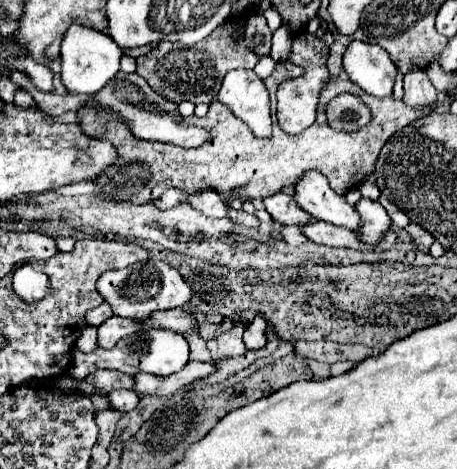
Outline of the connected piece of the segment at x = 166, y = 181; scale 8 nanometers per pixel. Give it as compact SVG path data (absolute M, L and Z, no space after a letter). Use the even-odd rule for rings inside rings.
M280 61L270 77L264 79L264 85L270 95L272 119L272 137L270 139L256 139L256 135L250 131L250 127L238 119L228 107L224 107L220 101L210 103L210 111L206 117L188 117L184 123L188 125L198 125L210 131L212 139L204 143L202 147L196 149L184 149L176 147L170 143L160 143L160 141L144 141L136 139L128 127L116 113L112 111L90 111L90 109L79 109L80 127L90 133L92 137L102 137L110 139L110 143L120 151L120 163L112 167L112 171L106 171L96 179L104 187L104 195L114 195L116 201L132 201L132 203L146 203L146 201L156 201L160 199L162 191L170 187L180 187L184 189L186 195L198 193L204 187L210 187L224 197L240 197L240 199L256 199L256 197L266 197L274 195L280 189L294 185L296 179L308 169L320 171L328 181L334 191L340 195L346 195L350 189L358 189L368 175L374 171L374 161L376 155L380 153L382 145L386 139L390 139L392 133L404 129L416 119L422 119L424 115L430 115L436 111L440 101L436 101L432 107L408 107L402 99L390 97L372 97L360 87L356 87L346 73L340 73L338 77L332 77L320 99L318 107L318 117L316 121L304 129L298 135L290 135L282 131L276 123L274 112L276 110L276 89L284 79L297 78L303 74L303 69L294 65L292 61ZM340 93L352 93L358 95L366 107L372 113L372 121L358 131L340 131L328 125L326 117L326 105L330 99L338 97Z

